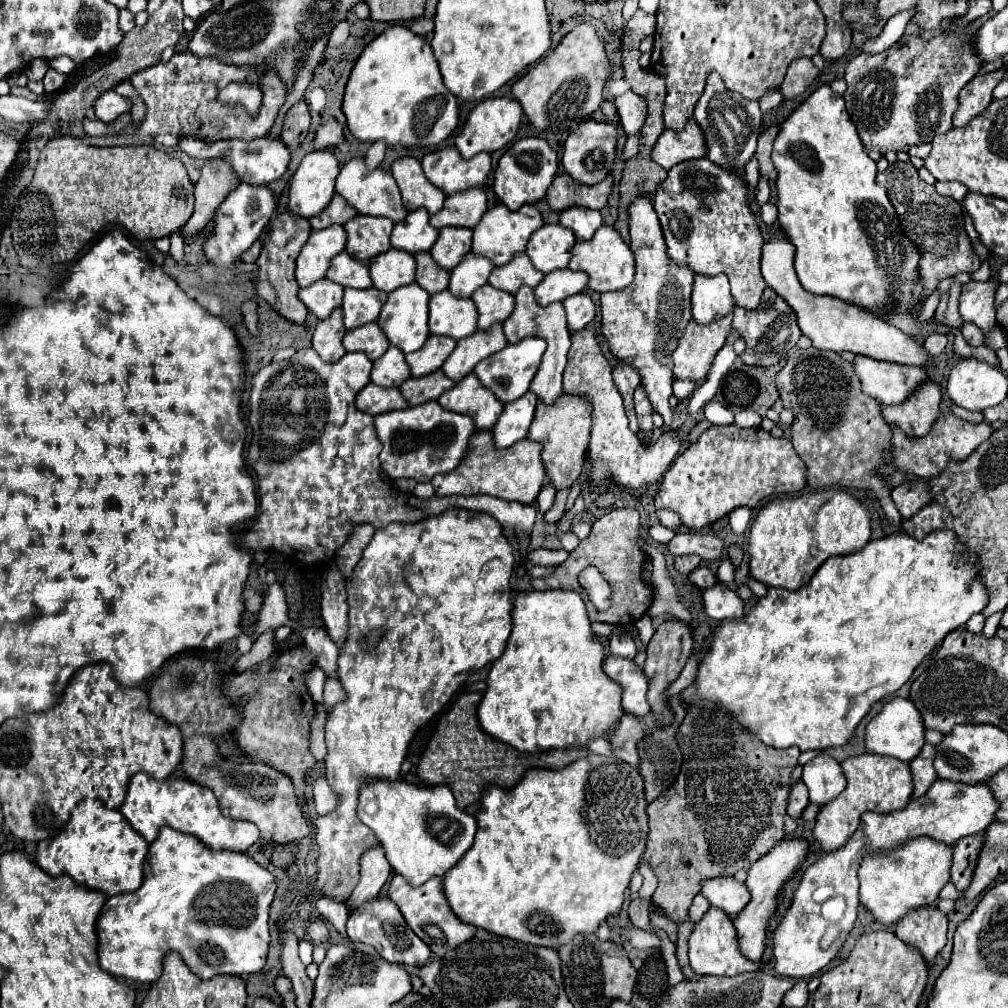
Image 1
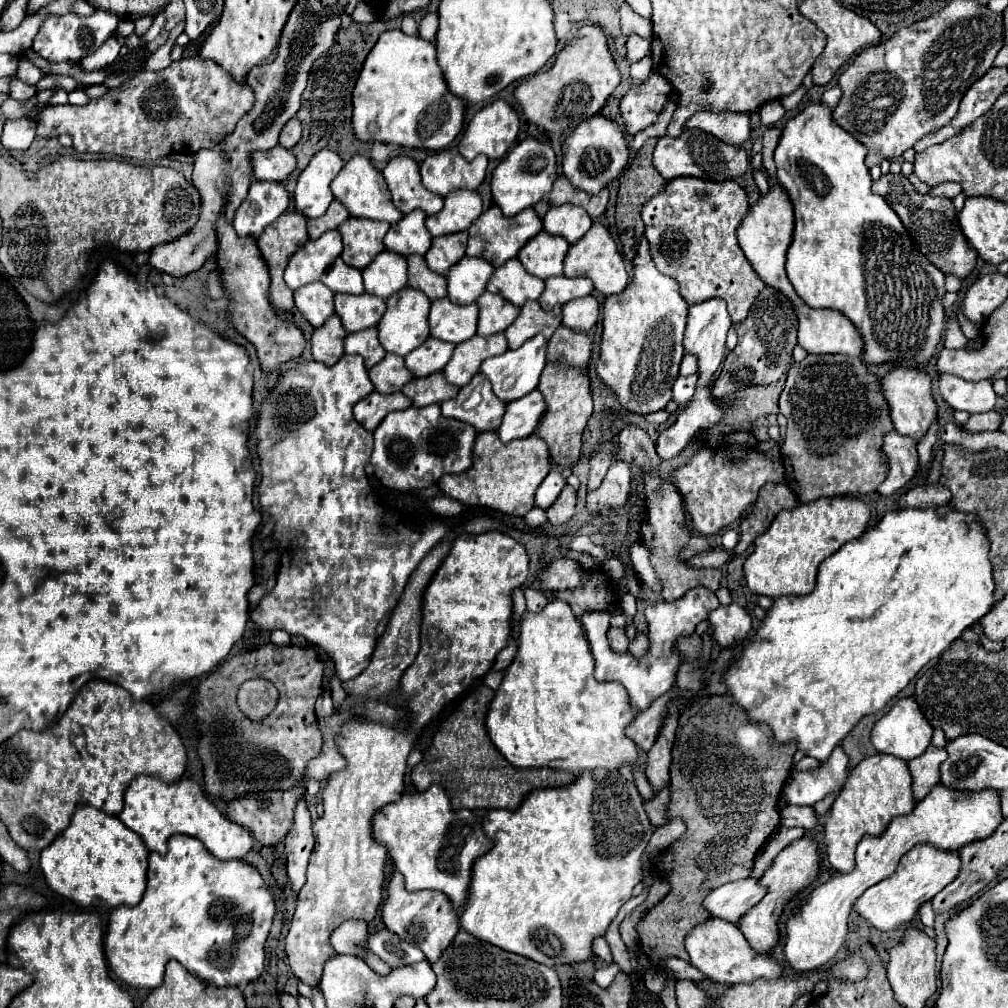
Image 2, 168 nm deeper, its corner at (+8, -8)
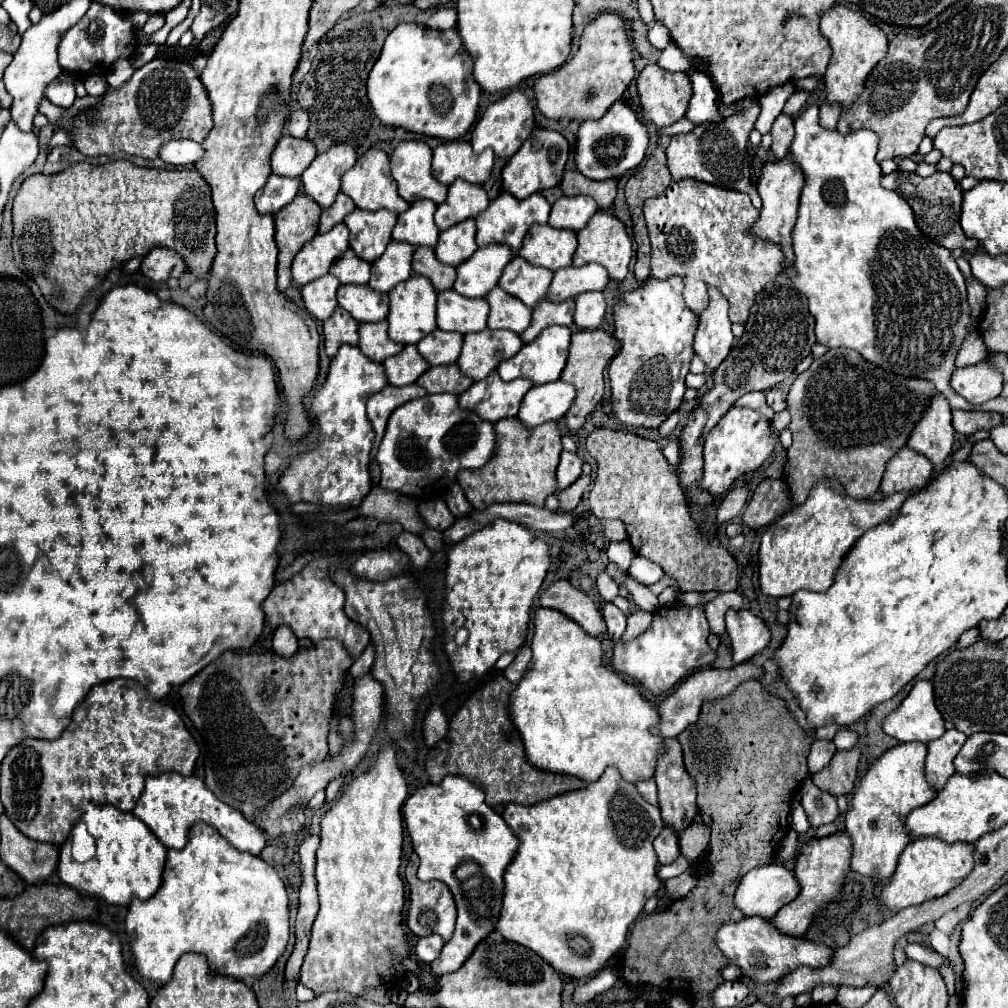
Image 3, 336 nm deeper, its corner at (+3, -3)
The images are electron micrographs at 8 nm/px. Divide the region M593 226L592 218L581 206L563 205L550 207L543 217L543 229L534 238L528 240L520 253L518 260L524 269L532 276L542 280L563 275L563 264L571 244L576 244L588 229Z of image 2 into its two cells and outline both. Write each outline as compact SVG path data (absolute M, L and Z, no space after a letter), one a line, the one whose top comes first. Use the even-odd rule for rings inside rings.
M581 206L550 207L543 217L545 232L564 238L570 245L583 238L592 226L592 218Z
M542 229L526 242L517 257L528 273L546 281L563 275L563 264L570 246L564 238L547 234Z

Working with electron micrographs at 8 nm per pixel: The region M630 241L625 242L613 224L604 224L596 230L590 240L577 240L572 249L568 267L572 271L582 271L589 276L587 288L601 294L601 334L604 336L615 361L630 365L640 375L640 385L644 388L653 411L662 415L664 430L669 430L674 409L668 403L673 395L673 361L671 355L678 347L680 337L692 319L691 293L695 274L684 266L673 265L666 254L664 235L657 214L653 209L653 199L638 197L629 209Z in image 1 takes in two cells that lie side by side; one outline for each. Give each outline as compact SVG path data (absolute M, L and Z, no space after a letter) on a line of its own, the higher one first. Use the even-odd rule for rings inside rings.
M638 197L632 202L629 233L629 245L635 256L635 277L626 288L601 294L601 334L608 342L613 359L636 369L653 411L662 415L664 430L669 430L675 411L668 403L675 379L671 355L692 319L691 293L695 274L669 261L653 199Z
M604 224L596 230L590 240L577 240L572 249L568 267L572 271L582 271L589 276L587 288L603 294L622 290L635 277L635 256L629 243L625 242L613 224Z

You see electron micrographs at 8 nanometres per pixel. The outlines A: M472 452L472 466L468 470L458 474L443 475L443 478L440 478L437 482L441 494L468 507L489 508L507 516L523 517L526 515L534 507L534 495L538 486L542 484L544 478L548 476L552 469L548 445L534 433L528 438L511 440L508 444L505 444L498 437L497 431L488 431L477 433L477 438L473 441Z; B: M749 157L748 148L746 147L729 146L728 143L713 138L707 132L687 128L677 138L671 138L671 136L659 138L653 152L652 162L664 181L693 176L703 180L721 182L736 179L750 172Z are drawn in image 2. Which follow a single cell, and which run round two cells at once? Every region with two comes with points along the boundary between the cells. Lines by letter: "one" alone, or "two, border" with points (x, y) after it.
A: one
B: one

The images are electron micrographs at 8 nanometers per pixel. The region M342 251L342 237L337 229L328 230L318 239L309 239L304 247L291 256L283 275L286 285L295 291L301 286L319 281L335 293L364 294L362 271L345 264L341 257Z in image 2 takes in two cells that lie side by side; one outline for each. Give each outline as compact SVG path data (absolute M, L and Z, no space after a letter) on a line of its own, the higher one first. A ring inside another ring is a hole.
M337 229L328 230L318 239L309 239L288 262L283 278L290 290L320 281L322 273L341 257L343 242Z
M342 257L336 258L332 265L322 273L320 281L335 293L359 295L365 293L362 271L345 264Z

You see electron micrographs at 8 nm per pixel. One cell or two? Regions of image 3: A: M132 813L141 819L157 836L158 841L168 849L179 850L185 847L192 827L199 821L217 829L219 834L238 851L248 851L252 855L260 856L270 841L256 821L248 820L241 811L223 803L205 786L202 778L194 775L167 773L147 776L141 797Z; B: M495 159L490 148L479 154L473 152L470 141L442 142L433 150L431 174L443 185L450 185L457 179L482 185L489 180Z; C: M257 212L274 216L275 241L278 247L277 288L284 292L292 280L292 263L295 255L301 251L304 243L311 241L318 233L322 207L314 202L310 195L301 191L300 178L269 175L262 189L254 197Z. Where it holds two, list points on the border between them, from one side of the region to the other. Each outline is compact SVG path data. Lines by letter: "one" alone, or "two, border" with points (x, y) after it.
A: one
B: one
C: two, border (301, 191), (287, 203), (273, 215)

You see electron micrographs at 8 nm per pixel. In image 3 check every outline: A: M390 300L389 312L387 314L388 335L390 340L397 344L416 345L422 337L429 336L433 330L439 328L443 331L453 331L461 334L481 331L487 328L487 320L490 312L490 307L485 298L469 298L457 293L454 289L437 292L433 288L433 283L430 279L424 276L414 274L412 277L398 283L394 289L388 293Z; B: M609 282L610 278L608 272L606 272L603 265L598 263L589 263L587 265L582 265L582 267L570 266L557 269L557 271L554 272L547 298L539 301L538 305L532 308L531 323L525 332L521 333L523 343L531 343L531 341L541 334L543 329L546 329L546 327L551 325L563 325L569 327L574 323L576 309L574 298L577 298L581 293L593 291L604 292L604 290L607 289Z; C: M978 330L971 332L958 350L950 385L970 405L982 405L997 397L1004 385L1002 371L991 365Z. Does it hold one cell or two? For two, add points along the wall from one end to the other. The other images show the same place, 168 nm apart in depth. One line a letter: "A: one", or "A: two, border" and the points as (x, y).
A: two, border (438, 292), (435, 301), (435, 322), (437, 327)
B: two, border (545, 298), (553, 301), (561, 301), (567, 298), (573, 299)
C: two, border (986, 358), (974, 364), (956, 368)

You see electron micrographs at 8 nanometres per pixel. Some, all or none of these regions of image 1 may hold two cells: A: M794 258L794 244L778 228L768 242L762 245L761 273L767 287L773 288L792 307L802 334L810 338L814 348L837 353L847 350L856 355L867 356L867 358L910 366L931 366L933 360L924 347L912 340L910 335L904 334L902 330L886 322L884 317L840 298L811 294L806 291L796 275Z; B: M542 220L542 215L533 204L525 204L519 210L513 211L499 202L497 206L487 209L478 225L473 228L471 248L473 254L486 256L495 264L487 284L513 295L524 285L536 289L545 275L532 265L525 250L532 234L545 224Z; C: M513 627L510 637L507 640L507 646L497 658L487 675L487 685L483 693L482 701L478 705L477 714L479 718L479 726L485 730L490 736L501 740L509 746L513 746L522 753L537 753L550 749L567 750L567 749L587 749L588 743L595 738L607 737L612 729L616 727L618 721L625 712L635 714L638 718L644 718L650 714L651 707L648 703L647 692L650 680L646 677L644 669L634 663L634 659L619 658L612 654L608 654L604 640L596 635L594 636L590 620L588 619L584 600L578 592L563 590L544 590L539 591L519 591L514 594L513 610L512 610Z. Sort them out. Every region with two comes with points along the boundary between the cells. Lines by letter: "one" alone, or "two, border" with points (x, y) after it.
A: one
B: two, border (524, 252), (517, 253), (510, 261), (495, 267)
C: two, border (608, 654), (601, 663), (601, 669), (622, 690), (621, 705), (624, 712)

